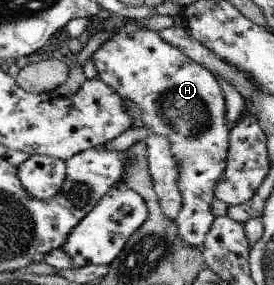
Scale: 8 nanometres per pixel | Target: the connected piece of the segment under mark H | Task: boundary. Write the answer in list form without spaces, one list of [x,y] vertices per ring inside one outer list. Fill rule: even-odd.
[[[126,19],[111,38],[91,53],[90,59],[99,80],[111,87],[122,99],[135,102],[141,109],[141,119],[136,123],[147,126],[150,134],[161,135],[168,140],[178,166],[178,189],[182,196],[182,207],[174,218],[176,231],[184,243],[199,248],[207,239],[214,221],[209,204],[214,199],[212,192],[215,181],[222,175],[228,149],[230,128],[224,115],[224,96],[218,80],[207,69],[179,52],[177,47],[165,42],[157,31],[139,27],[134,19]]]

